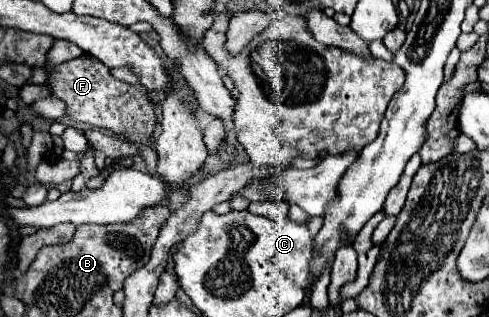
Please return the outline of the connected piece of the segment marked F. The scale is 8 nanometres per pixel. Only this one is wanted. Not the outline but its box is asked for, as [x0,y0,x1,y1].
[48,55,158,145]

